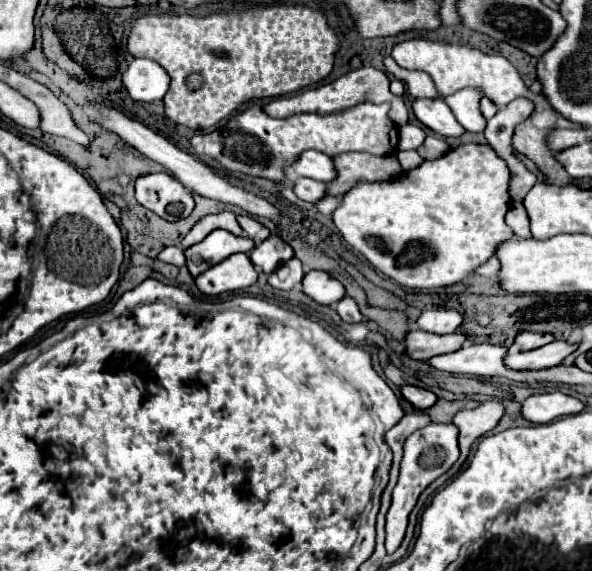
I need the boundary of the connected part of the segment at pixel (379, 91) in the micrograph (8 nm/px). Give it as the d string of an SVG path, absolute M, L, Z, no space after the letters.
M358 68L354 72L348 72L344 76L340 76L338 80L334 80L332 84L326 84L326 86L320 86L316 90L308 90L308 92L302 92L298 96L290 96L290 98L278 98L278 100L272 100L270 104L264 106L264 112L272 118L286 118L286 116L292 116L292 114L298 114L298 112L316 112L316 114L332 114L332 112L338 112L338 110L344 110L344 108L350 108L358 102L364 102L364 100L370 100L374 104L384 104L388 102L390 104L389 118L396 125L403 126L408 122L408 109L400 96L394 96L390 92L390 80L384 72L376 70L376 68Z

